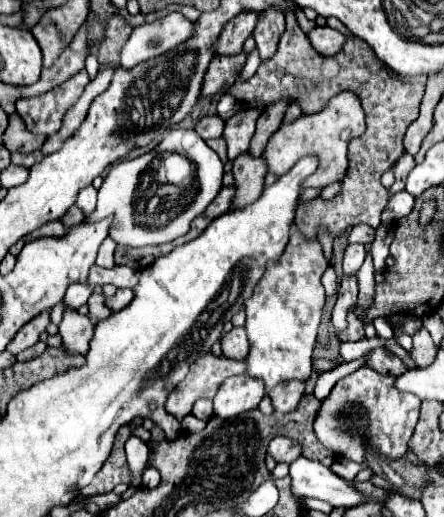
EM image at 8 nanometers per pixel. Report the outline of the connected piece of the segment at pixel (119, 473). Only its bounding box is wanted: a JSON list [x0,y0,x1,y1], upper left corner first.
[79,426,131,496]

